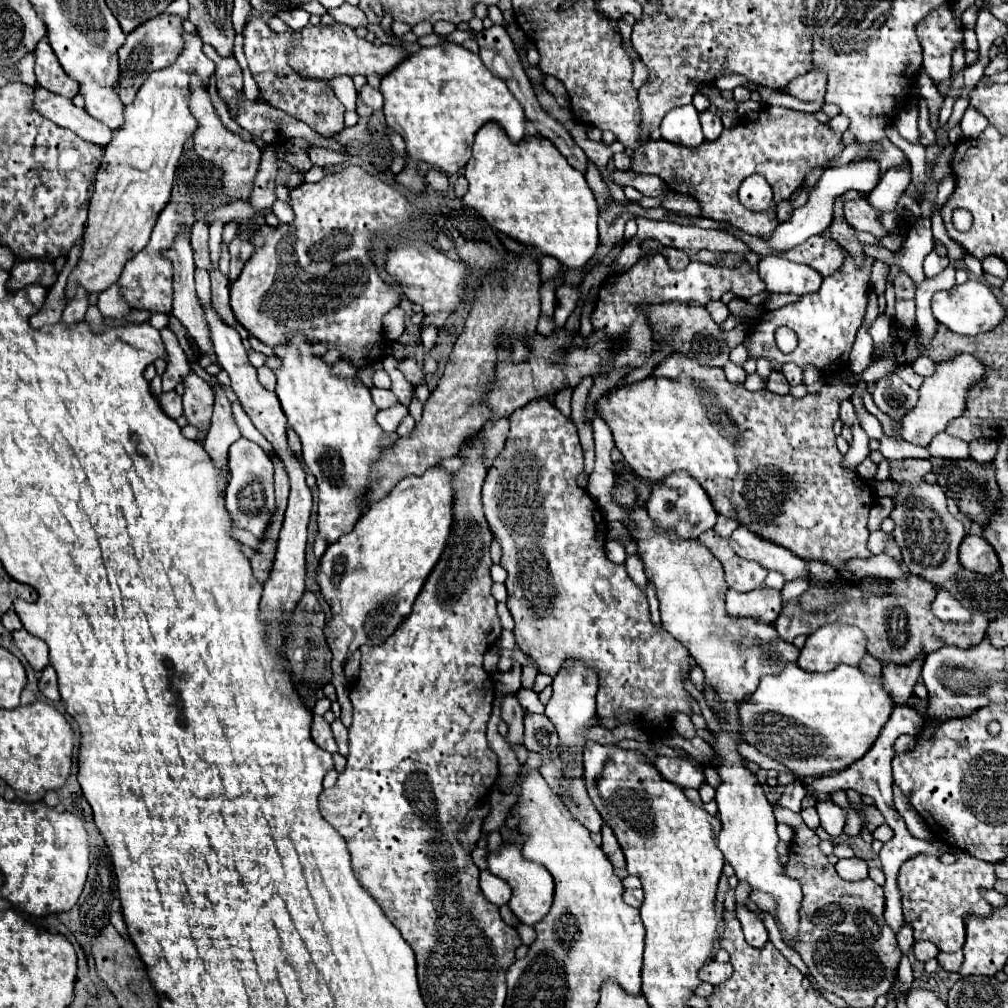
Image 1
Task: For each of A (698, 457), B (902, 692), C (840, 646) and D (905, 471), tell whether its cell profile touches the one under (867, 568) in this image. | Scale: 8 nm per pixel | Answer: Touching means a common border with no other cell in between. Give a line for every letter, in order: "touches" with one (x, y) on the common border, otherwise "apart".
A: touches (855, 558)
B: apart
C: apart
D: touches (904, 565)

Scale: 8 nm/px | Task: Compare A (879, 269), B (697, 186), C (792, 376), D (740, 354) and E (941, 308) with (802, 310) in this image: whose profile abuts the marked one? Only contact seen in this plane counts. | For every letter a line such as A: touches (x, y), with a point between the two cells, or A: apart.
A: touches (870, 274)
B: apart
C: touches (791, 362)
D: touches (747, 348)
E: apart

